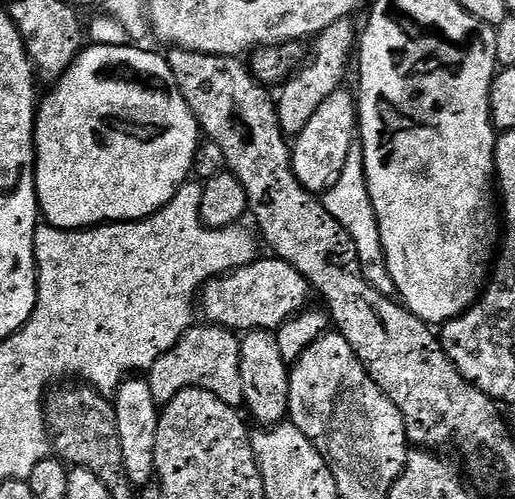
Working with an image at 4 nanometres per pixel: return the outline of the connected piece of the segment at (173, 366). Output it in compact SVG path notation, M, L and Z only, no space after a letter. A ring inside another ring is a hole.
M195 324L187 330L184 337L178 341L168 352L164 352L152 364L148 372L148 381L152 388L152 396L159 404L165 404L173 400L177 394L192 388L200 388L204 392L212 392L224 404L235 408L244 403L244 384L240 384L240 338L233 330L225 330L223 326L209 324Z

